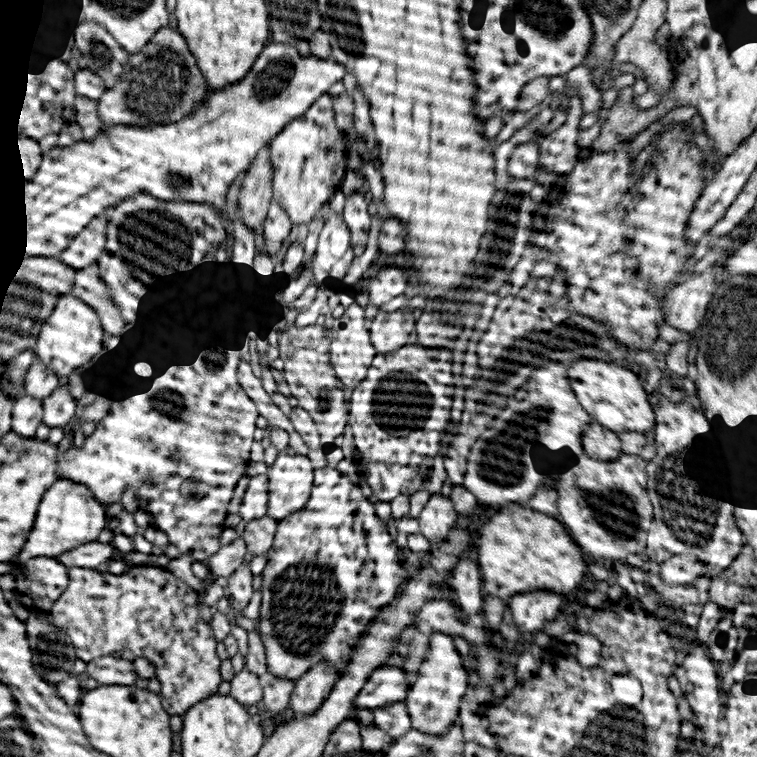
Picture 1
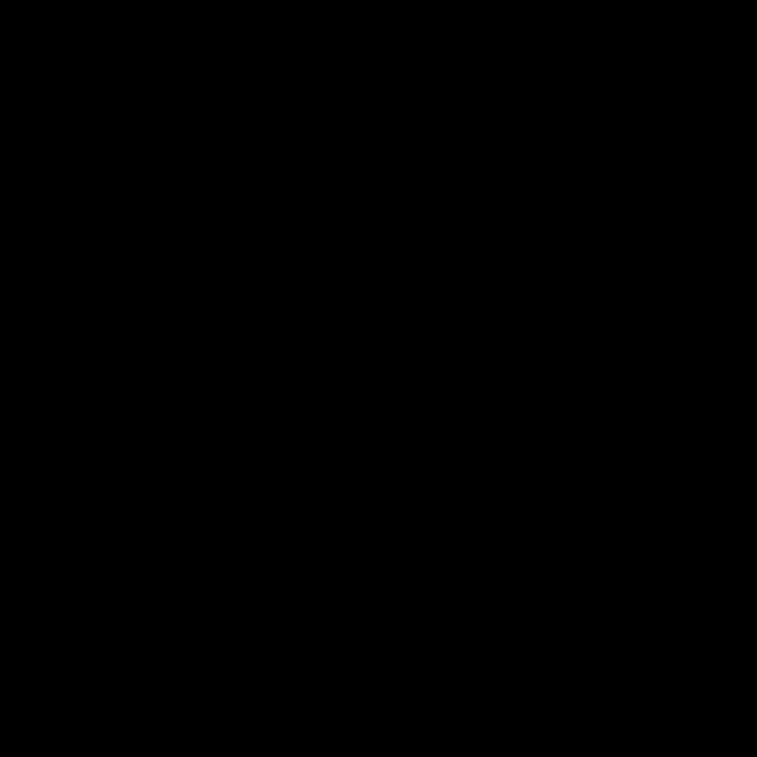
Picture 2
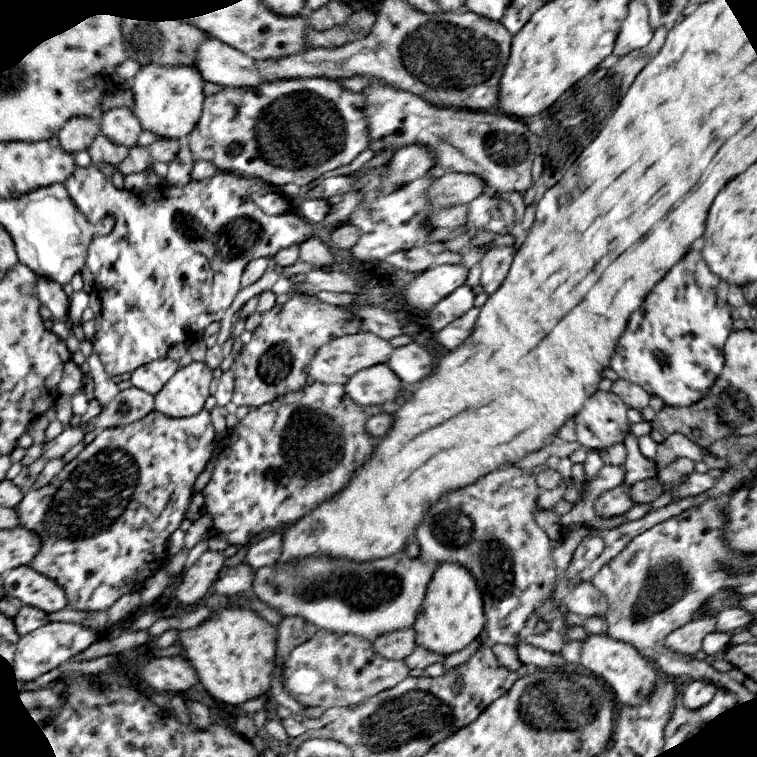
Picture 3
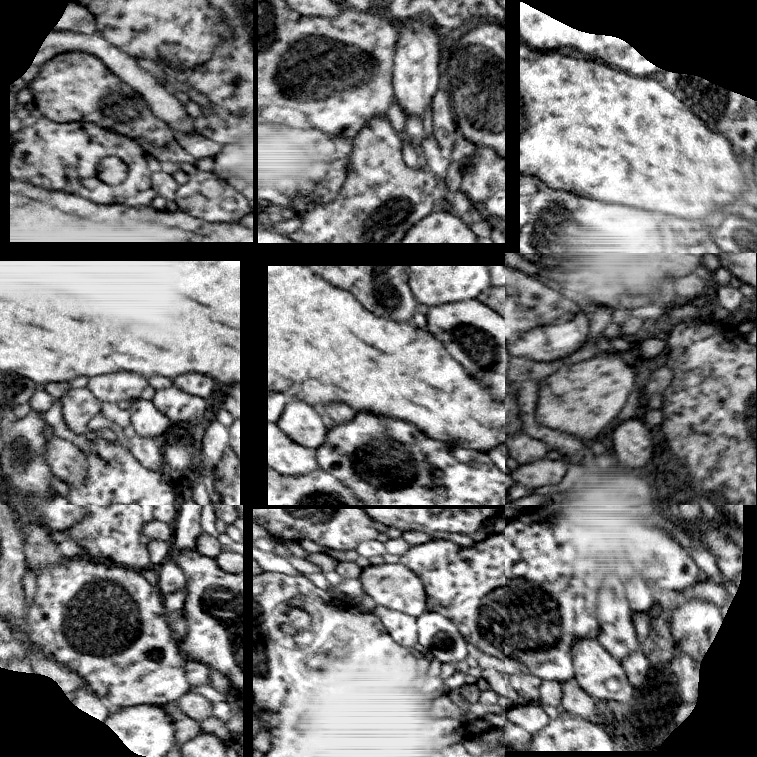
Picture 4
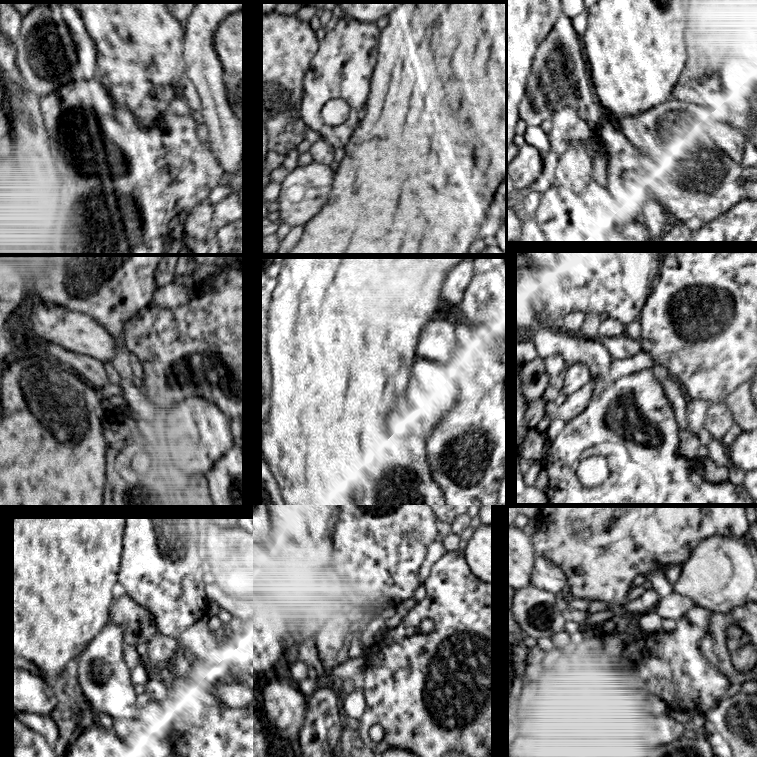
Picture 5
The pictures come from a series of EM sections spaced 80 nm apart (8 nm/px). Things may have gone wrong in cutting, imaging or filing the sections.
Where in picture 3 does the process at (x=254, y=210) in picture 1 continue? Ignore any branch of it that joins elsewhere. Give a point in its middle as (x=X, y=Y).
(x=451, y=190)

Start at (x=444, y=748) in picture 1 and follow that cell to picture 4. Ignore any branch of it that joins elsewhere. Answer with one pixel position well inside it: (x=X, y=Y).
(x=697, y=630)

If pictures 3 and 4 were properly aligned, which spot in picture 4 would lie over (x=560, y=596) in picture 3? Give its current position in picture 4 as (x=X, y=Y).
(x=383, y=148)

